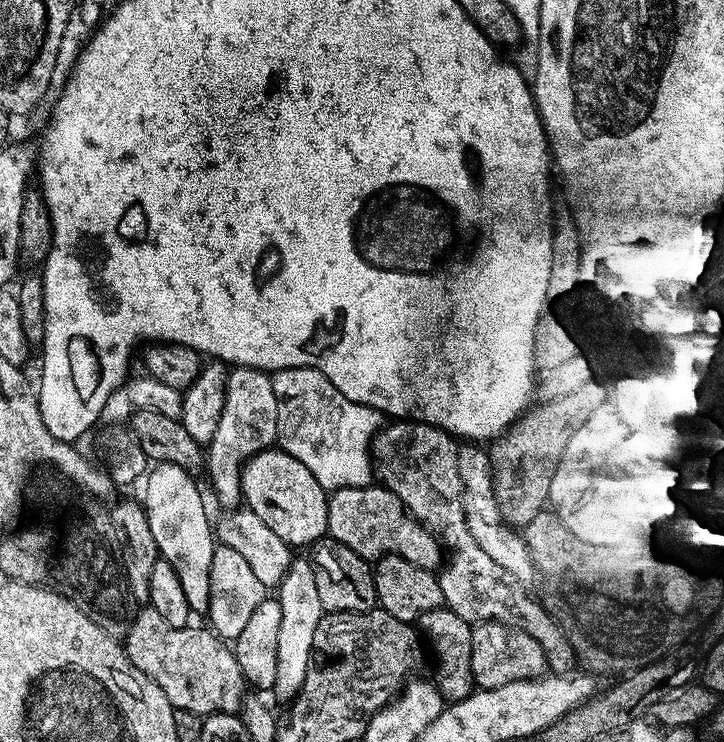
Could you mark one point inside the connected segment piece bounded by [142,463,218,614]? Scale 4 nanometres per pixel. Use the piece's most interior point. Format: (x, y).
(178, 520)

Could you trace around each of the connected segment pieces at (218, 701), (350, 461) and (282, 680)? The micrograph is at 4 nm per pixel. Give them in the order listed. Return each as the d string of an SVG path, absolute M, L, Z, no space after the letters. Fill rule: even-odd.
M150 606L141 607L139 611L136 617L131 617L132 625L131 620L127 625L128 637L122 640L124 651L130 662L166 694L173 709L190 710L203 717L213 712L239 713L246 695L246 681L235 651L207 627L175 628Z
M284 368L271 373L278 398L278 446L298 458L325 490L367 488L373 483L372 437L382 427L382 414L364 404L350 402L318 370Z
M293 559L280 583L278 599L282 606L282 626L278 633L278 678L274 696L288 702L300 693L300 687L304 684L308 663L317 647L314 634L318 630L318 622L326 614L318 598L318 585L314 583L311 559Z

